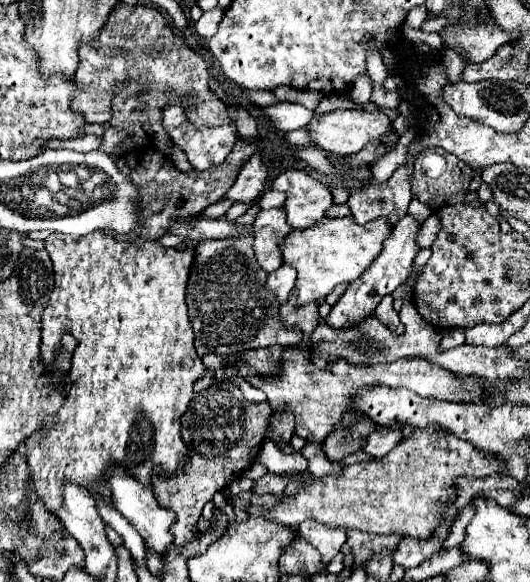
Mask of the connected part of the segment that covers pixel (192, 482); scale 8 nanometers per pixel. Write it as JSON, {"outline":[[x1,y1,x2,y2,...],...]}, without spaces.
{"outline":[[199,378,193,388,193,400,189,402,191,414,181,416,181,426,185,426,191,434,189,442,189,460,183,470,173,476,161,480,155,474,153,490,163,508,175,512,177,520,171,526,173,542,185,544,189,538,195,538,197,520,201,518,201,510,207,502,213,500,215,492,221,492,235,478,243,476,243,472,255,462,257,452,261,450,263,440,271,430,273,408,265,404,249,404,241,390,233,384,209,384]]}

